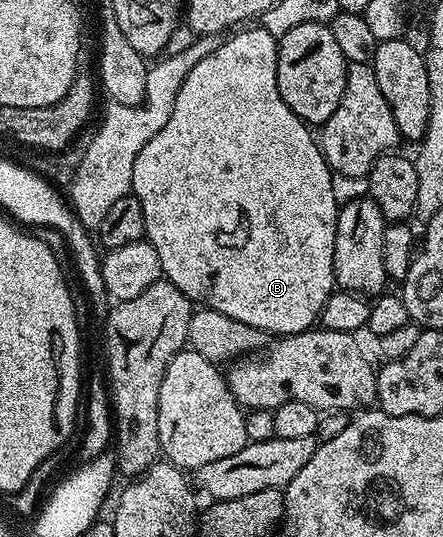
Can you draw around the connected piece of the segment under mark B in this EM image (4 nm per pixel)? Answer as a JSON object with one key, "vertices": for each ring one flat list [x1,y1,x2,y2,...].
{"vertices":[[259,25,253,27,250,31,238,30,238,35,230,34,223,45,219,45,219,49,215,49,215,53,207,53,207,57,203,57,203,61,199,61,199,65,195,65,195,69,191,69,191,73,187,73,187,81,183,81,183,89,179,89,179,97,175,97,175,109,171,109,171,117,167,121,167,125,163,125,163,129,159,129,159,133,155,133,155,137,151,137,151,141,147,141,147,145,143,145,143,149,139,153,139,157,135,157,135,169,133,170,133,190,132,194,139,201,139,205,143,205,143,221,145,222,144,238,155,249,155,253,159,253,159,261,161,262,161,273,164,278,173,283,185,294,194,304,204,304,208,310,218,311,227,317,231,317,235,321,243,321,243,325,251,325,255,329,268,333,273,337,284,337,294,335,300,331,310,330,320,320,321,310,324,309,326,301,335,290,333,281,333,242,335,241,335,229,337,228,337,213,339,210,339,198,333,192,334,172,329,170,327,161,321,152,320,142,315,138,310,128,295,113,291,113,289,106,283,101,283,97,277,88,277,45,278,36,267,33]]}

